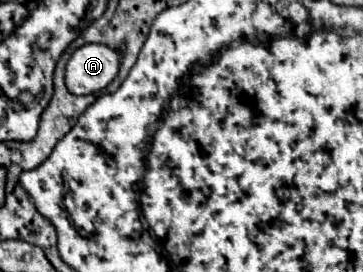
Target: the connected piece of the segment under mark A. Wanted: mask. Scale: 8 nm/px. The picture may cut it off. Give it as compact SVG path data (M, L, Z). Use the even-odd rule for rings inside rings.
M101 43L83 45L71 55L67 63L67 89L73 95L97 93L115 79L119 65L121 57L115 49Z

